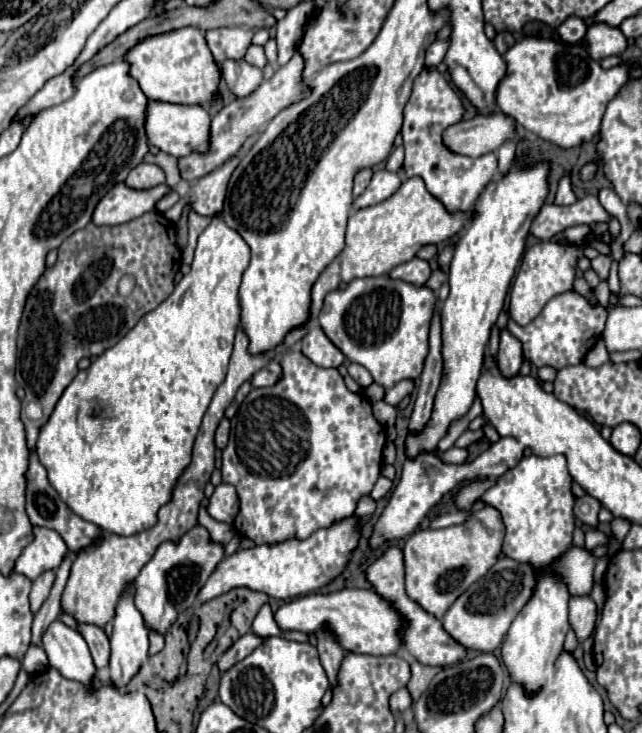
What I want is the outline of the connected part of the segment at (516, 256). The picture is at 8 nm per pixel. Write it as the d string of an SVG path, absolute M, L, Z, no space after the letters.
M515 162L499 182L491 182L485 188L473 206L473 218L453 252L449 268L451 292L441 306L443 372L433 400L433 412L421 432L409 432L405 438L405 456L411 460L423 452L435 454L437 444L447 434L451 422L463 418L475 400L475 386L481 376L491 328L503 310L507 290L525 250L529 226L549 192L547 172L547 162L531 168L523 168Z

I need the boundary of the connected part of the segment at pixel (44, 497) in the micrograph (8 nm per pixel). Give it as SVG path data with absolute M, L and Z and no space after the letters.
M31 454L31 462L29 462L29 470L27 470L27 514L33 526L43 526L43 528L51 528L55 532L61 534L61 538L65 540L65 544L69 546L69 550L77 556L81 550L87 550L95 540L101 538L101 530L99 526L79 518L75 512L71 512L67 508L67 504L63 504L63 500L57 496L57 492L51 488L49 480L47 480L47 472L45 468L39 464L37 454Z

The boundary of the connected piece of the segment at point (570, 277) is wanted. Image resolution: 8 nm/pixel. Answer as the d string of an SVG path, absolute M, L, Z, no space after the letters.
M539 242L535 246L531 246L519 266L519 272L515 276L513 288L511 288L511 296L509 296L509 316L525 326L529 324L541 310L543 306L561 292L573 290L573 280L575 280L575 268L577 268L577 260L581 256L597 257L599 252L594 248L575 248L575 246L563 246L557 242Z

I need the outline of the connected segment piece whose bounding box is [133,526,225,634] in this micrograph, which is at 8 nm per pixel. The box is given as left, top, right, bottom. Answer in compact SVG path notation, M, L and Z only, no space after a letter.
M195 526L189 530L179 544L165 542L157 548L155 556L141 568L139 576L135 578L135 606L143 616L143 622L149 630L165 634L177 616L187 610L199 592L199 588L207 582L207 576L215 570L215 564L223 558L223 546L211 544L209 532L203 526Z

